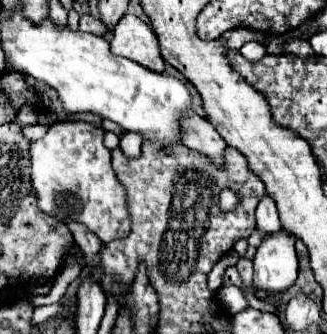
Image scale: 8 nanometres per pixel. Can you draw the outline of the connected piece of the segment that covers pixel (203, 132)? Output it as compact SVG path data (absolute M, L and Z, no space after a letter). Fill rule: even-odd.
M190 115L184 123L184 133L182 133L182 143L206 155L214 165L222 167L224 165L224 151L226 151L226 141L218 135L218 131L212 127L212 123L200 115Z

